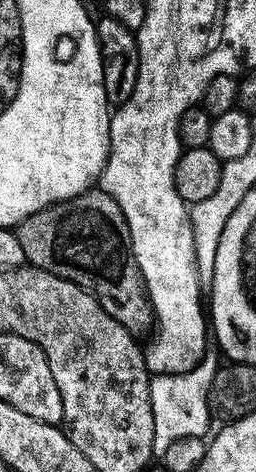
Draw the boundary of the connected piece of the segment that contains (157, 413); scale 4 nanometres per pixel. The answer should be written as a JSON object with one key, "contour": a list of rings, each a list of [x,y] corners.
{"contour":[[[214,352],[204,353],[199,362],[184,373],[155,375],[150,378],[151,407],[153,409],[153,454],[162,455],[181,439],[190,437],[206,438],[207,424],[213,421],[211,406],[207,404],[207,396],[211,390],[213,379],[217,375],[215,369],[220,358]]]}

